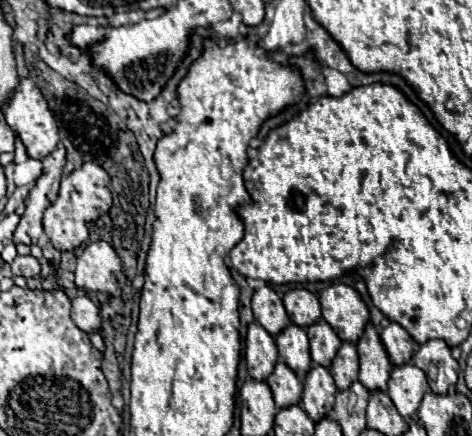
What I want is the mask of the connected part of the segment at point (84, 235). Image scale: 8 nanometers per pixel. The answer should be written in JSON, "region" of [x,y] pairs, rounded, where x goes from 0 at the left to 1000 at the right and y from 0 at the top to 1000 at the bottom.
{"region":[[[199,372],[174,376],[153,399],[131,408],[119,463],[106,468],[93,486],[93,532],[102,537],[106,560],[127,578],[165,569],[191,541],[186,514],[203,509],[216,491],[225,491],[233,482],[233,472],[237,472],[233,404]]]}

